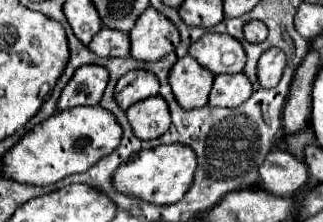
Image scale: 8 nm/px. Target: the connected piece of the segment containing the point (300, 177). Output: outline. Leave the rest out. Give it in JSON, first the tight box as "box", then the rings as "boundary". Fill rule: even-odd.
{"box":[259,151,307,197],"boundary":[[[273,151],[259,167],[261,187],[277,197],[291,197],[307,183],[307,165],[287,151]]]}

